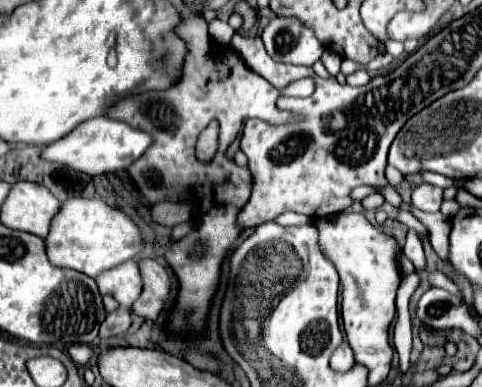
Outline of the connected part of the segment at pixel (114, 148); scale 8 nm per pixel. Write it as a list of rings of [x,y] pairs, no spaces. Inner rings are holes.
[[[102,115],[96,119],[86,119],[84,123],[76,125],[68,135],[64,135],[64,139],[58,139],[56,143],[46,145],[40,153],[40,157],[48,159],[52,163],[60,163],[60,165],[70,167],[80,173],[104,175],[104,173],[124,171],[150,147],[150,143],[152,143],[150,135],[132,129],[124,121],[116,121],[116,119]]]

